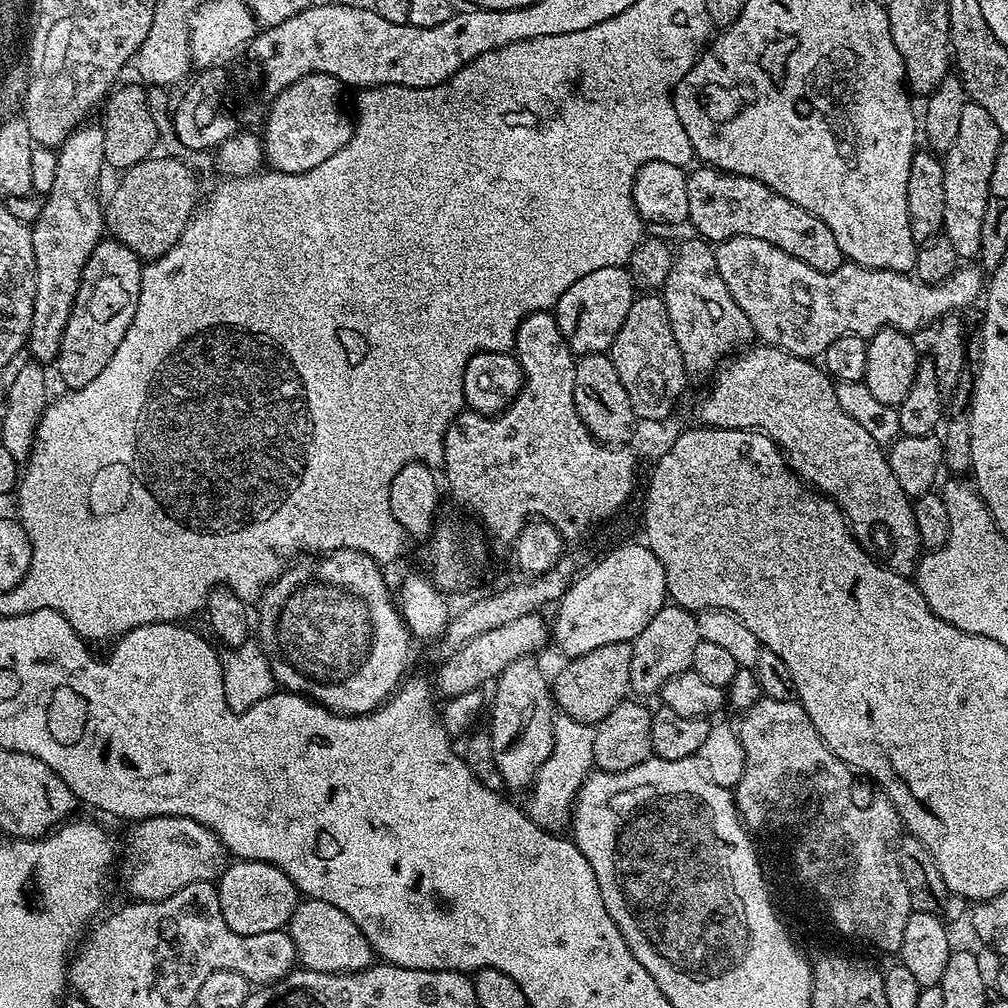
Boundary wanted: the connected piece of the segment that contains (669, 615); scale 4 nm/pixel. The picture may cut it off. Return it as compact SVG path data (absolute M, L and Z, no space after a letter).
M665 603L664 607L654 614L654 618L650 619L646 628L631 641L629 689L640 698L655 697L662 685L670 682L670 678L691 669L694 646L698 646L699 641L696 616L676 604Z

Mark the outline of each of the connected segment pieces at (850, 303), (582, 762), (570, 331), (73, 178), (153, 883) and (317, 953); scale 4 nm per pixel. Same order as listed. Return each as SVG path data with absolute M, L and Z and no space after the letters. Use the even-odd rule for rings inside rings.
M745 236L721 240L715 245L714 251L718 262L718 274L722 274L726 290L734 294L734 302L742 306L742 314L746 314L746 318L752 323L753 333L759 339L761 336L765 345L781 348L783 352L805 358L823 357L826 346L830 346L834 338L871 338L883 328L915 333L914 330L928 323L931 325L950 313L960 312L960 309L968 307L976 298L978 300L986 282L983 271L972 264L957 267L950 278L934 285L924 284L907 273L891 272L885 268L863 268L860 264L851 262L845 262L833 272L819 272L814 270L814 266L806 266L806 262L778 250L778 246L762 242L762 238Z
M563 714L554 719L554 746L550 750L550 758L542 762L527 789L528 817L540 828L557 834L563 833L572 823L572 809L576 796L584 784L584 779L593 771L595 727L583 724Z
M606 266L586 274L586 278L578 278L578 282L558 298L554 309L558 330L562 330L562 338L566 338L573 354L577 357L595 356L611 349L618 330L622 330L622 322L626 322L626 314L630 314L634 299L632 284L634 276L627 267Z
M92 123L81 124L60 145L56 152L57 170L54 186L43 197L41 212L30 224L34 242L34 262L36 263L36 297L34 298L34 318L30 322L26 347L31 359L44 366L51 365L60 352L62 334L66 330L66 322L70 318L74 298L78 294L82 270L86 266L90 254L94 254L94 246L98 246L106 236L102 196L100 200L100 171L105 171L106 168L104 130L99 123Z
M152 816L149 820L133 823L129 828L132 829L128 832L128 853L124 856L124 869L120 876L133 901L165 900L194 882L219 881L230 863L230 853L223 842L206 826L185 816Z
M305 899L297 903L286 931L294 942L297 961L315 972L360 972L371 968L374 963L372 947L370 942L366 942L362 930L358 930L358 926L354 926L338 906L330 906L330 902Z

